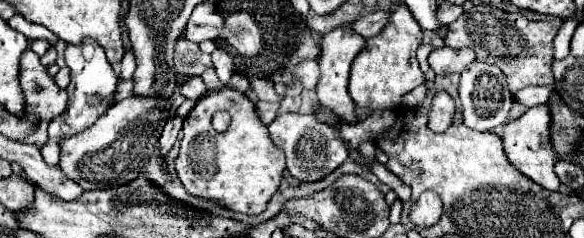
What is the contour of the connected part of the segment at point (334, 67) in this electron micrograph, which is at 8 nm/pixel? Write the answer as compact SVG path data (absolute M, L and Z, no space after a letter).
M353 21L351 23L345 23L345 25L339 25L335 27L333 31L329 31L327 35L323 35L323 41L321 41L321 57L317 59L319 61L319 71L321 71L321 77L319 77L319 83L317 83L317 101L321 107L333 111L333 115L337 115L337 119L341 123L357 123L357 115L355 115L355 105L353 105L353 99L349 95L349 89L347 89L347 83L349 83L349 69L351 69L351 63L355 61L357 53L365 47L365 37L363 35L357 35L353 31Z

